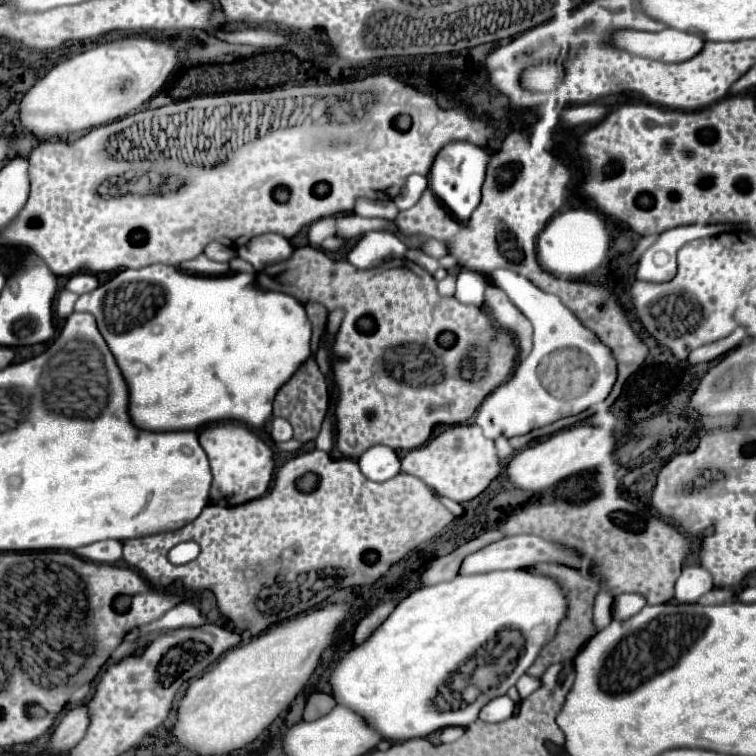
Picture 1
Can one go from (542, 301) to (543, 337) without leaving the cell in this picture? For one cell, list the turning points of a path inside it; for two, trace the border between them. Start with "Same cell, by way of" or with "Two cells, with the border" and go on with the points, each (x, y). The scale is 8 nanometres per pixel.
Same cell, by way of (544, 319)

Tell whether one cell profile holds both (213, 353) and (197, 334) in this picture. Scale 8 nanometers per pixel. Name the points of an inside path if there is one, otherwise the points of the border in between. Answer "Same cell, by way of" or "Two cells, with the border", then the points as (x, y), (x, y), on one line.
Same cell, by way of (204, 344)

